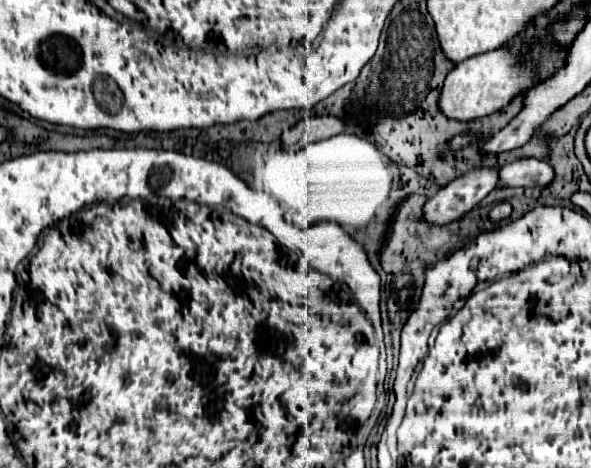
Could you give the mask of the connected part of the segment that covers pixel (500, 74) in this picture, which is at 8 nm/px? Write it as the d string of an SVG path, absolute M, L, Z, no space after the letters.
M493 49L475 57L469 57L467 61L461 61L455 65L455 69L447 75L443 93L439 97L441 111L459 121L471 121L477 117L491 115L499 109L503 109L513 95L529 89L533 85L533 75L527 69L517 67L517 53L519 49Z

